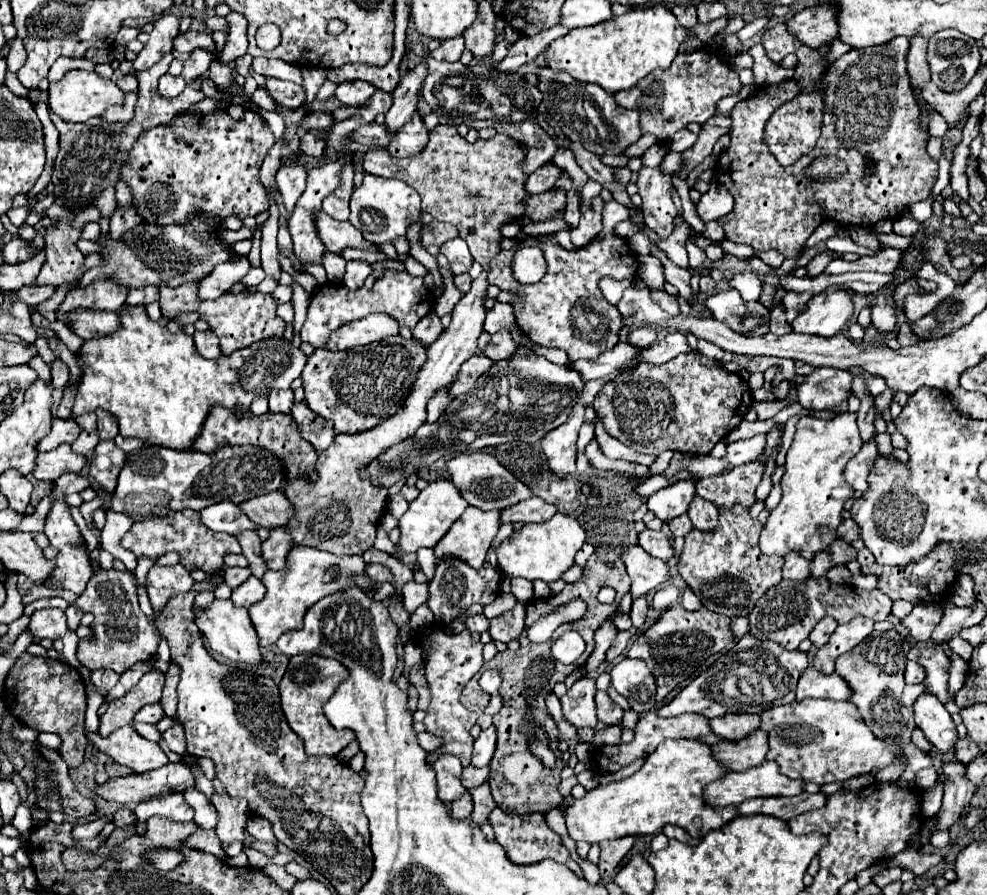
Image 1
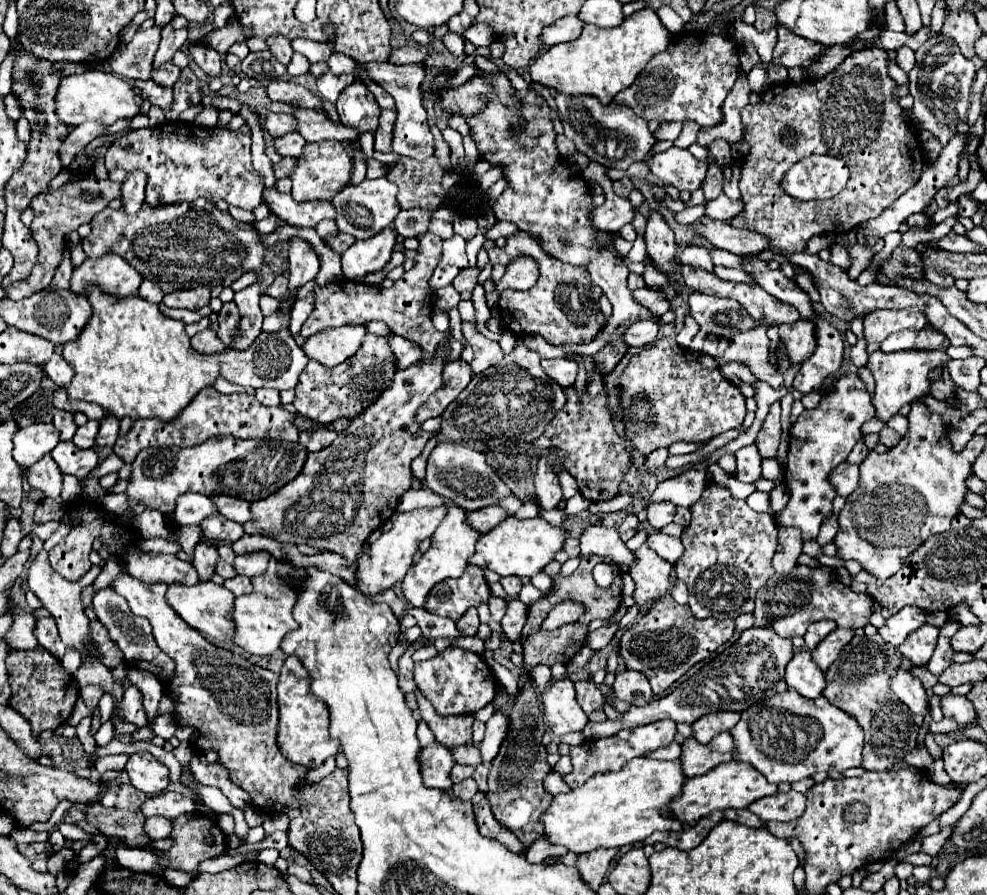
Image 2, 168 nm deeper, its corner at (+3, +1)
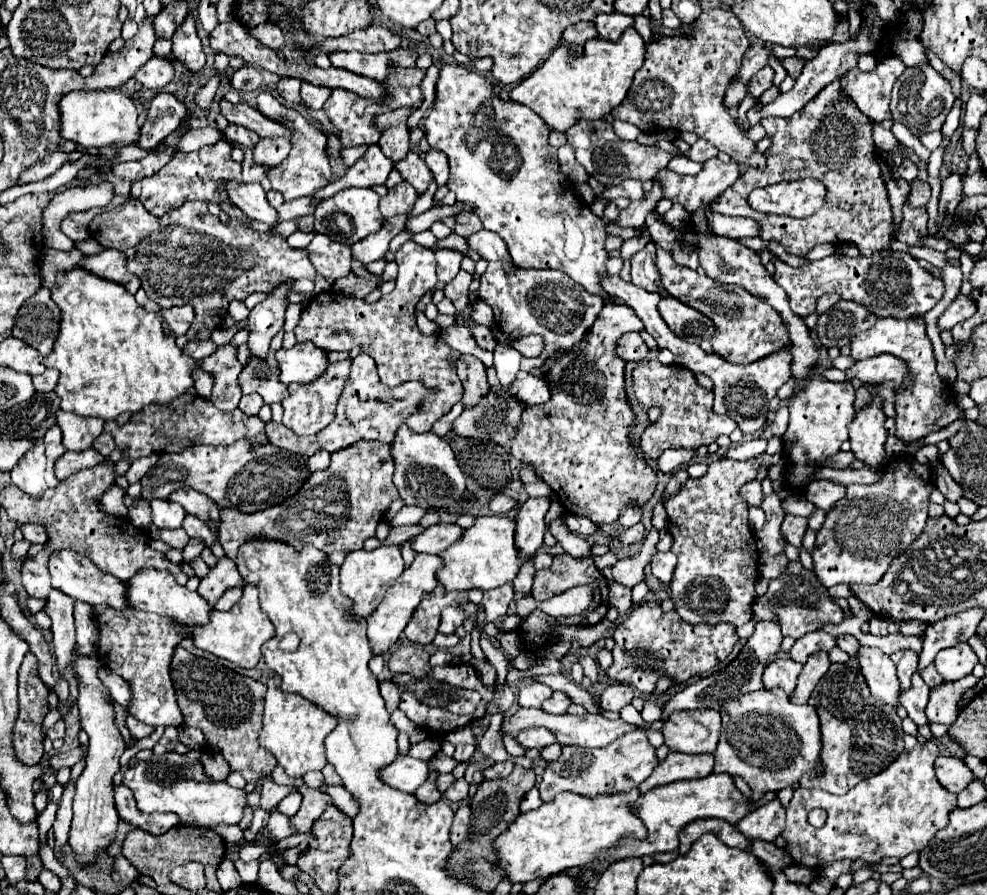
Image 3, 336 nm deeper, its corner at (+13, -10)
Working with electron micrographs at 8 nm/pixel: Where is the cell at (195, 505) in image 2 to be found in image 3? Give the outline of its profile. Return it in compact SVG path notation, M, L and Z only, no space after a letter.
M152 500L150 508L152 508L152 522L158 528L180 528L186 516L180 504L168 500Z

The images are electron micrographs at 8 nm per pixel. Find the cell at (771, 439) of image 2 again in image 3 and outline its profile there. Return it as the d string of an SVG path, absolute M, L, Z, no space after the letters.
M760 454L752 460L736 462L722 458L708 466L708 472L698 480L688 480L678 494L666 498L666 512L668 512L668 530L674 538L672 552L678 556L678 566L672 578L672 592L670 598L676 604L676 612L682 620L690 624L716 624L716 622L730 622L742 626L752 620L752 604L754 604L754 582L758 578L758 548L754 534L748 528L748 504L740 496L740 488L746 482L756 480L758 466L776 464L776 456Z

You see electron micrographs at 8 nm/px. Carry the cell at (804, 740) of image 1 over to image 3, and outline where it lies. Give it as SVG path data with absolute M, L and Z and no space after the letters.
M772 688L772 690L756 690L740 698L724 700L720 708L720 716L722 716L722 732L720 732L720 742L714 754L716 758L714 772L742 776L752 788L754 800L760 800L766 792L780 792L786 786L794 786L802 774L816 768L818 748L822 744L818 736L818 714L814 712L814 706L808 706L808 704L796 706L788 700L786 692L782 692L780 688Z

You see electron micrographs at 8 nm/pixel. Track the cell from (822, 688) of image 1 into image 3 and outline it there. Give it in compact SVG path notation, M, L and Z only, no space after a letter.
M776 658L772 660L764 674L762 674L762 682L764 682L764 688L782 688L786 694L790 694L790 690L794 690L794 684L796 684L796 678L802 670L802 664L790 660L790 658Z

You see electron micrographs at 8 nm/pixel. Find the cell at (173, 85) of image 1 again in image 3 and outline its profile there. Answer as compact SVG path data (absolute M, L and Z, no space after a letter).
M152 56L142 68L138 68L138 72L136 72L134 78L136 78L144 88L158 90L158 88L166 86L166 84L174 78L174 66L172 66L172 62L168 62L166 58Z

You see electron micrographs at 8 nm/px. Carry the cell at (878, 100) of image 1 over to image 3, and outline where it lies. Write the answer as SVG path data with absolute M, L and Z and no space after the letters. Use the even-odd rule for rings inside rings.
M838 80L828 84L794 116L786 120L772 118L772 130L768 128L768 134L772 136L772 148L766 150L766 168L746 170L734 186L722 192L718 202L710 204L710 212L758 220L762 224L762 238L780 242L786 252L794 256L804 256L816 244L826 242L854 242L862 256L870 256L890 244L894 234L894 214L874 154L872 124L850 104L850 100L838 96ZM802 178L820 180L828 190L824 206L810 218L762 214L752 210L746 202L746 196L754 188Z

